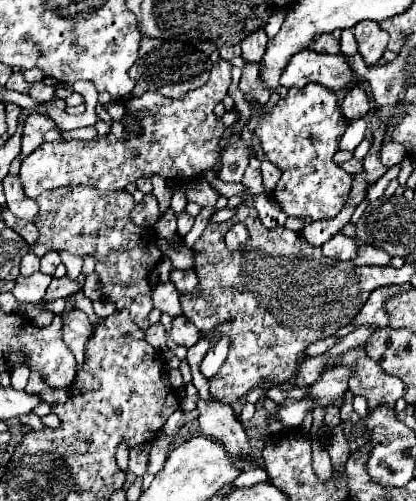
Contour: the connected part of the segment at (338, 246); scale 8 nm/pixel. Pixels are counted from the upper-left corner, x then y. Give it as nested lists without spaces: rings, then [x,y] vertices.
[[[338,232],[332,240],[328,240],[326,244],[322,244],[322,252],[330,258],[340,258],[340,260],[352,260],[356,256],[356,242],[348,236],[344,236],[342,232]]]

